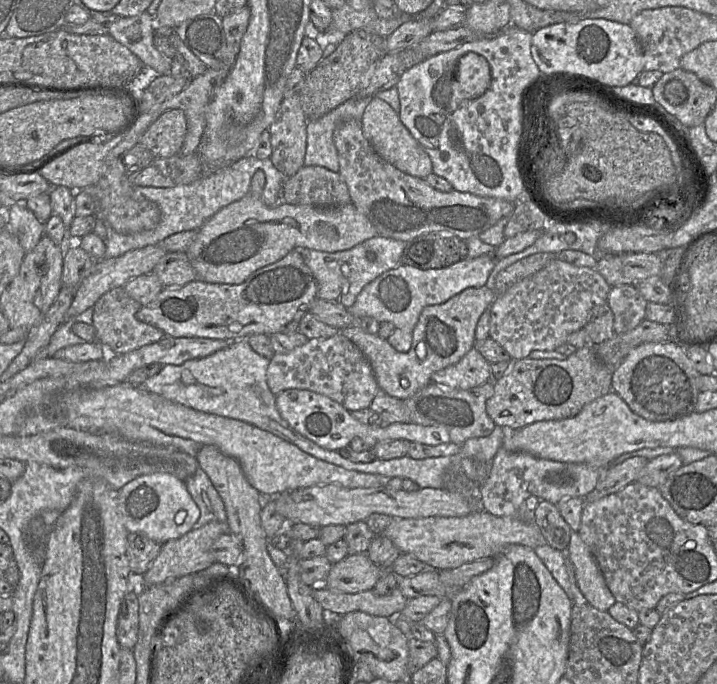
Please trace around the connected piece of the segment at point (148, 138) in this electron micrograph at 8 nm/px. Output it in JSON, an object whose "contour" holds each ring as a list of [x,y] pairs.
{"contour":[[[180,109],[164,111],[145,131],[139,142],[154,158],[169,158],[178,154],[187,134],[187,120]]]}

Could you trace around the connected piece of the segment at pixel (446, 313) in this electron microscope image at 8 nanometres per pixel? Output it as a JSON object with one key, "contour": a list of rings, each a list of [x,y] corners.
{"contour":[[[469,287],[442,304],[425,307],[413,329],[411,348],[407,352],[395,350],[388,340],[378,334],[365,332],[358,324],[340,330],[366,356],[380,389],[388,395],[406,400],[431,382],[434,372],[457,363],[474,346],[475,330],[482,313],[496,298],[493,289]]]}

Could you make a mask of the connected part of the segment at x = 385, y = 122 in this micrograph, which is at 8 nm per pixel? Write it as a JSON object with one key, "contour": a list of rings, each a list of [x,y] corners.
{"contour":[[[372,97],[361,119],[362,131],[374,150],[399,170],[424,179],[433,173],[431,158],[411,135],[390,105],[378,97]]]}

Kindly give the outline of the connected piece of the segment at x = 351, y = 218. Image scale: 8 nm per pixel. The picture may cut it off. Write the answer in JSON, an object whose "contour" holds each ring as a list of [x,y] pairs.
{"contour":[[[257,170],[249,192],[219,210],[198,229],[185,251],[198,279],[209,283],[240,284],[255,271],[277,262],[293,249],[339,252],[379,235],[352,202],[327,208],[283,201],[268,206],[262,200],[264,184],[265,175],[262,170]]]}

